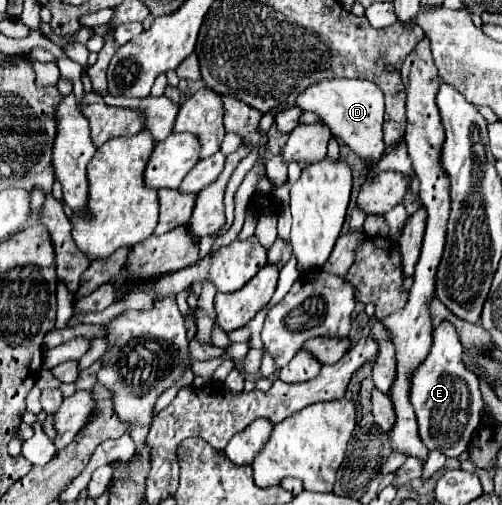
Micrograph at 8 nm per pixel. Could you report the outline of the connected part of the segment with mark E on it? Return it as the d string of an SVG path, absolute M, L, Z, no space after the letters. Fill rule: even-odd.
M448 320L438 324L432 332L432 348L414 372L410 394L422 442L428 450L440 450L448 458L458 458L468 448L468 440L472 440L472 432L484 416L478 376L466 368L462 354L464 348L456 336L456 326L448 324Z

